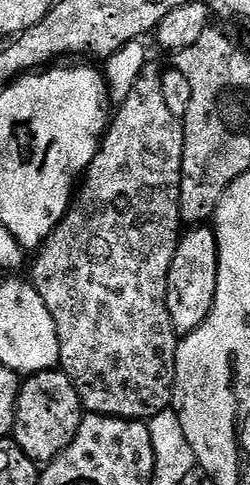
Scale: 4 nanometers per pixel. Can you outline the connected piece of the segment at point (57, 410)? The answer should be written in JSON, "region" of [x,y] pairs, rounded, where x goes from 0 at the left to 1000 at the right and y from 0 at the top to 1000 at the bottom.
{"region":[[[236,761],[156,765],[84,788],[64,845],[64,915],[152,959],[188,959],[228,946],[296,909],[320,882],[328,841],[320,821],[280,777]]]}

